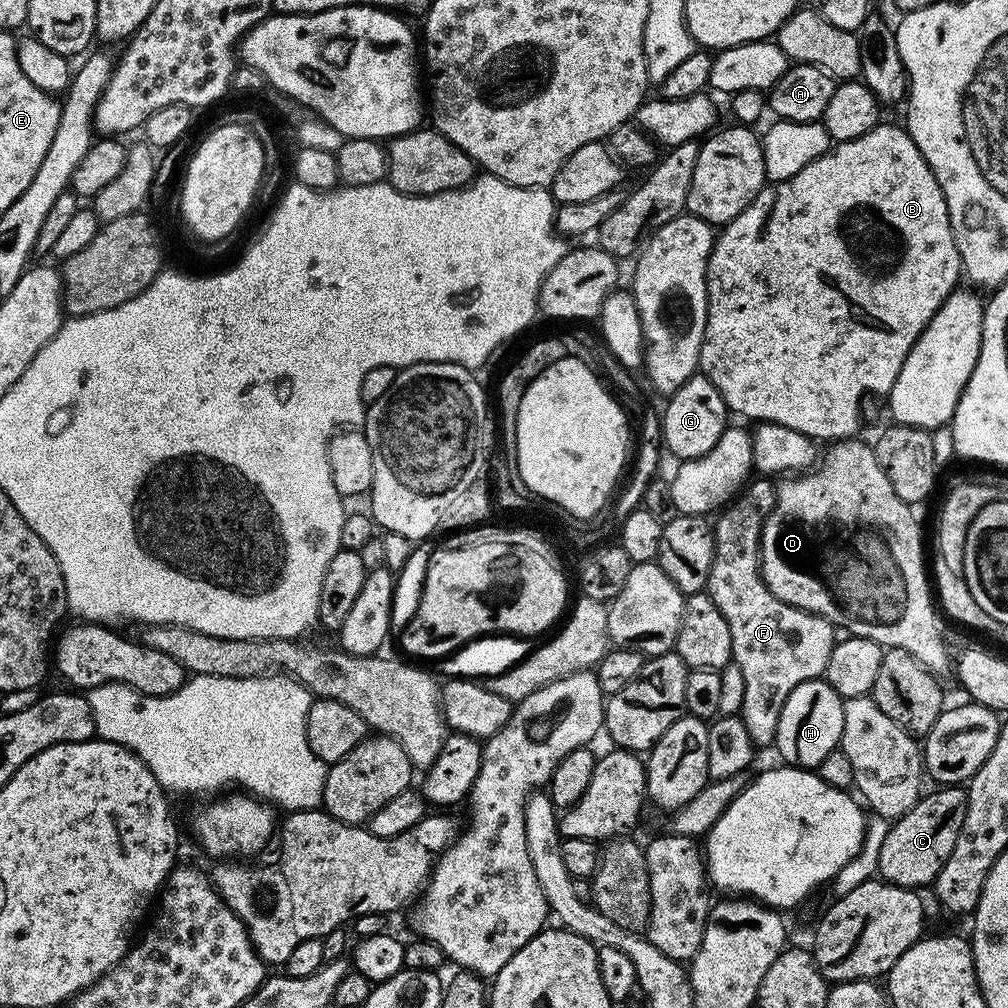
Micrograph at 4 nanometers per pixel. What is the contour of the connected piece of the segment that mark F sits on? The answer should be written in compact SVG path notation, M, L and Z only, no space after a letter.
M756 478L715 517L712 529L714 562L710 566L710 578L706 589L709 598L714 602L714 606L718 606L722 618L726 618L726 626L730 626L732 663L738 666L738 670L742 670L742 678L746 678L748 683L746 695L742 698L742 710L738 714L757 749L771 749L775 745L778 734L778 718L782 714L782 706L786 706L786 698L790 698L792 691L802 682L818 680L823 677L826 662L830 662L832 647L836 645L833 624L829 620L774 598L774 594L770 594L766 582L762 578L760 573L760 535L762 534L762 526L766 522L775 501L776 484L768 478Z

